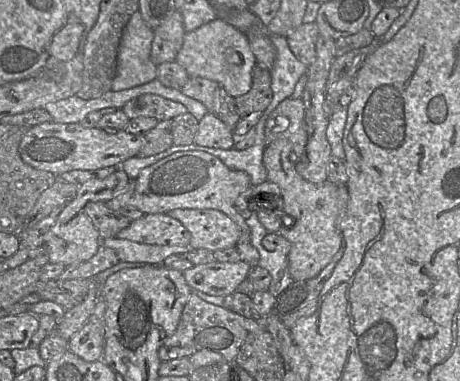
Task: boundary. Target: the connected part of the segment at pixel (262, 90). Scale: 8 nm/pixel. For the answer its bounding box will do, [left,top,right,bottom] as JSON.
[235,64,273,118]

